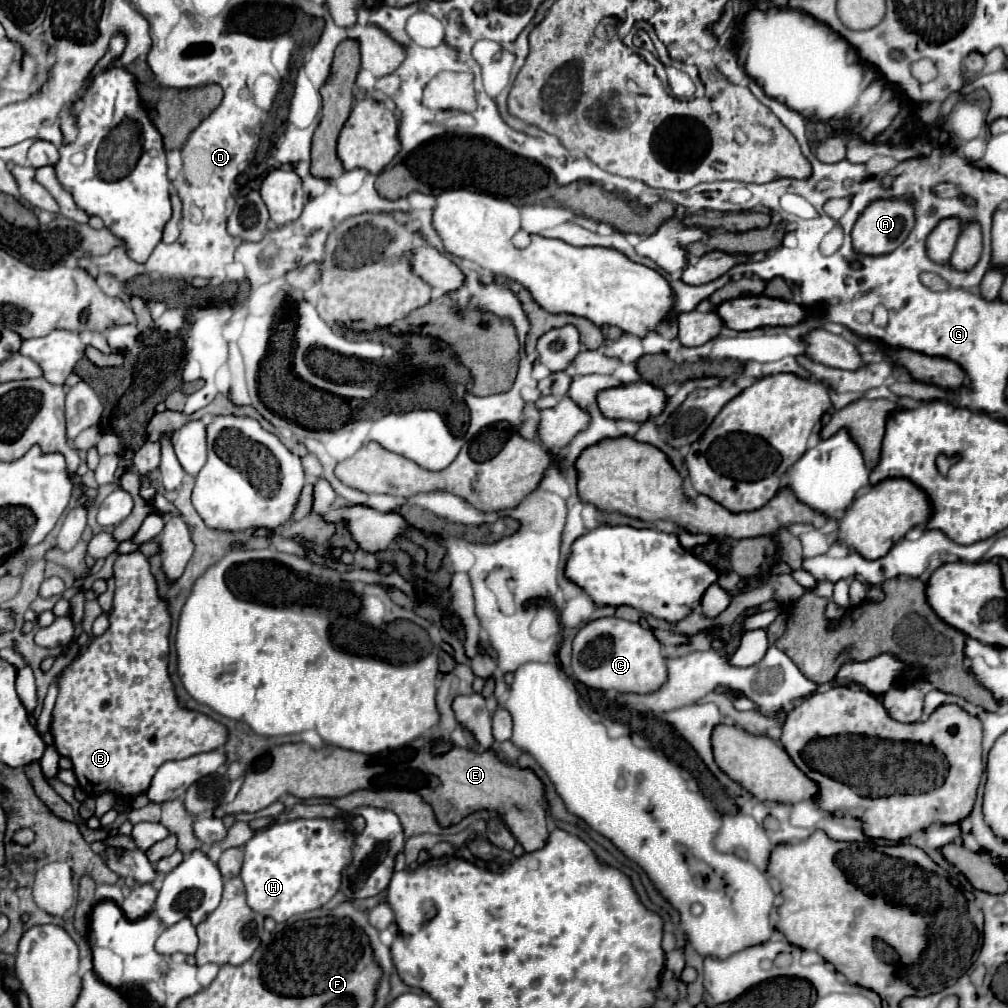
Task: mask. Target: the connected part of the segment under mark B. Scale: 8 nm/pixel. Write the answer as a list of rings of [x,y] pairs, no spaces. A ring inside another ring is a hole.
[[[141,552],[121,554],[115,562],[115,598],[109,624],[107,632],[95,638],[83,654],[59,672],[59,694],[51,714],[51,734],[57,752],[71,760],[75,778],[87,794],[99,796],[111,792],[117,798],[135,798],[149,790],[151,778],[161,764],[221,748],[227,740],[227,728],[205,714],[179,706],[175,698],[167,672],[171,616],[167,604],[157,596],[155,578]]]

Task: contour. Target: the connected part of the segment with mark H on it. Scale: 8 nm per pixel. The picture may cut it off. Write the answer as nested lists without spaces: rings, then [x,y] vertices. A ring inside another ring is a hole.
[[[297,818],[275,822],[255,832],[245,844],[245,862],[239,878],[247,890],[247,904],[275,922],[295,914],[317,910],[339,890],[341,872],[351,860],[355,834],[343,818]]]

